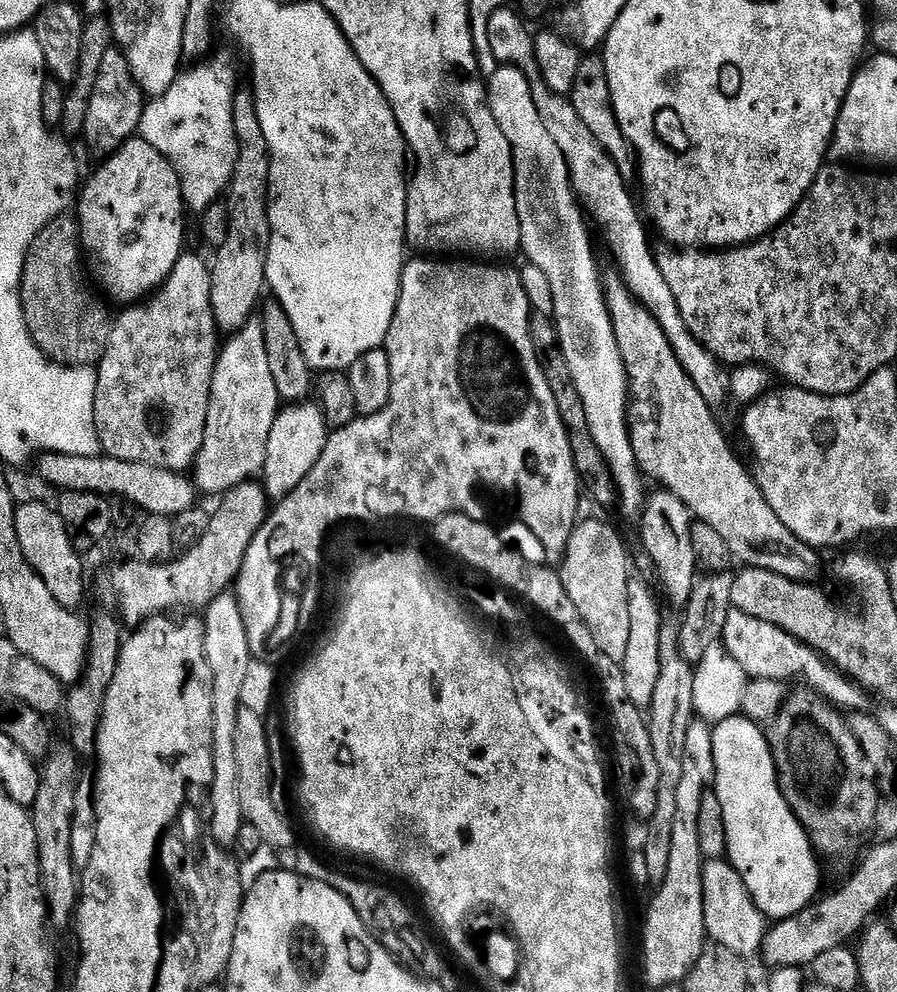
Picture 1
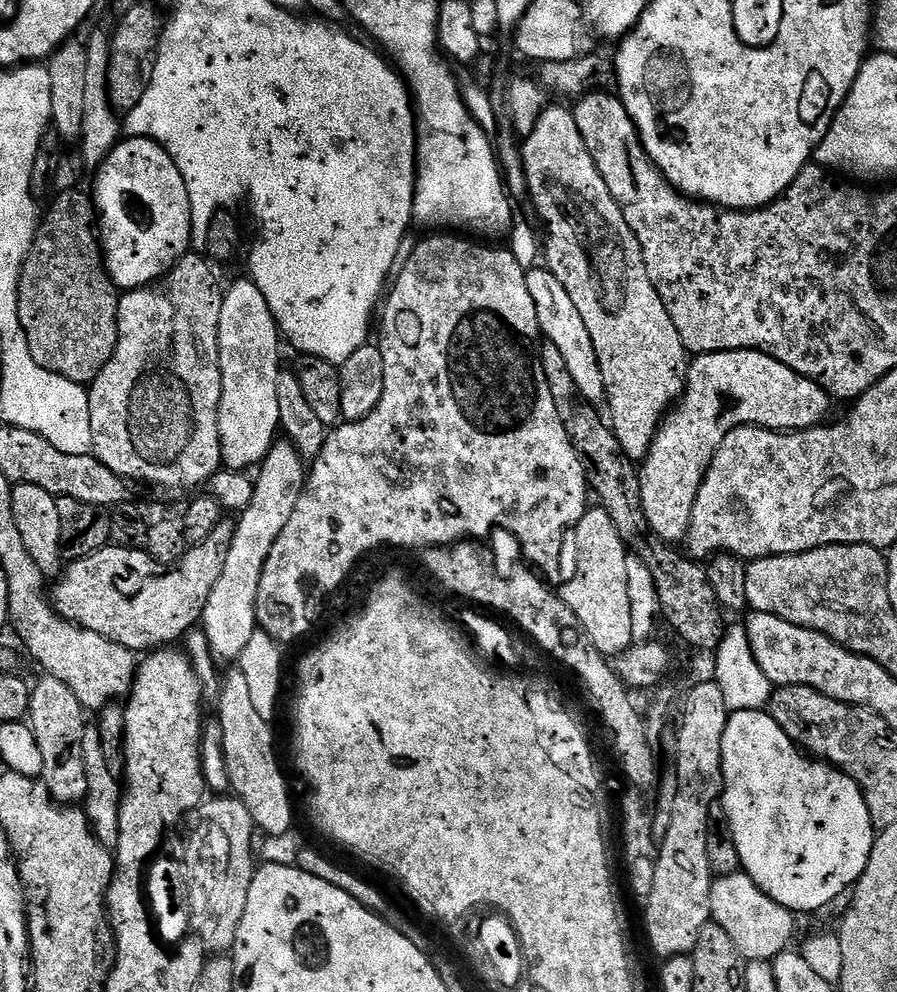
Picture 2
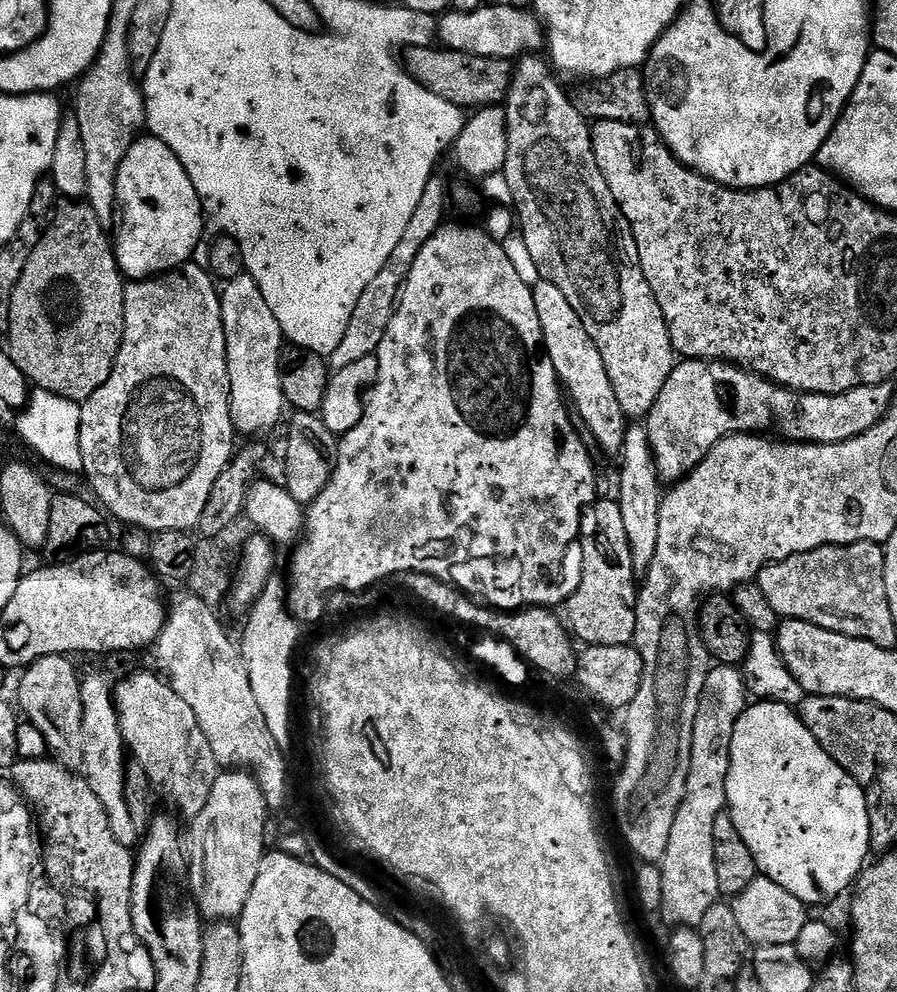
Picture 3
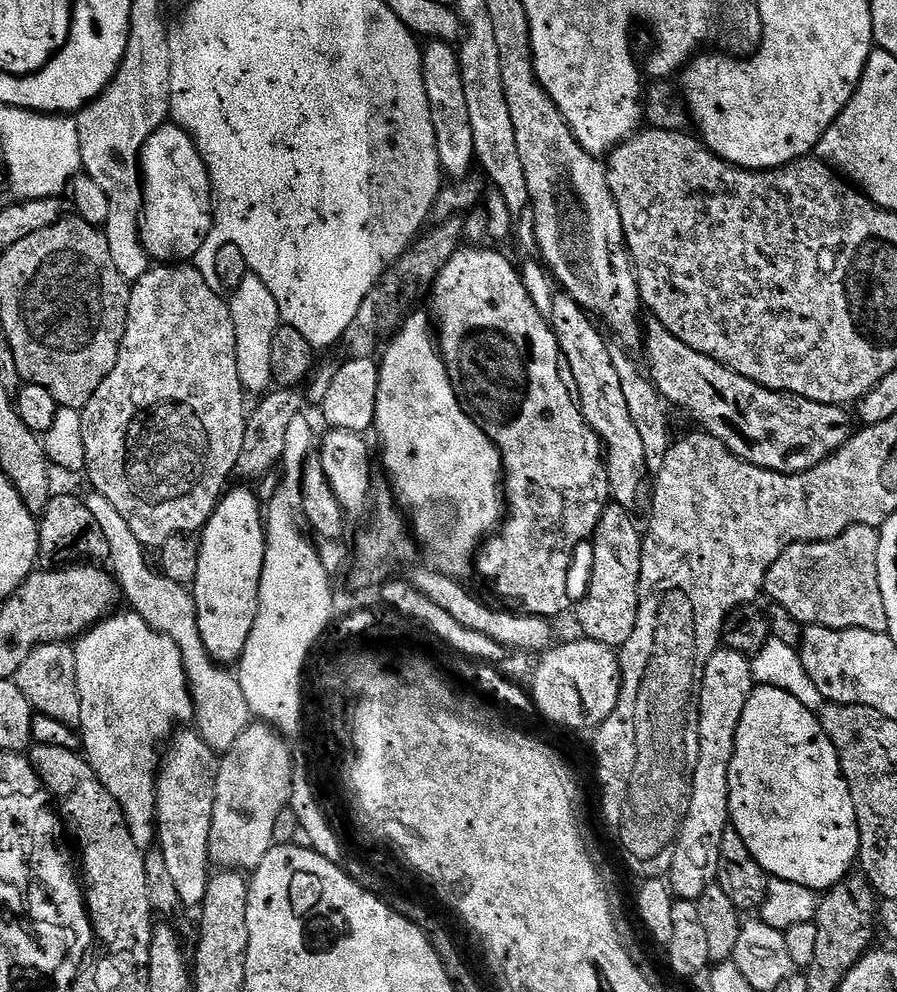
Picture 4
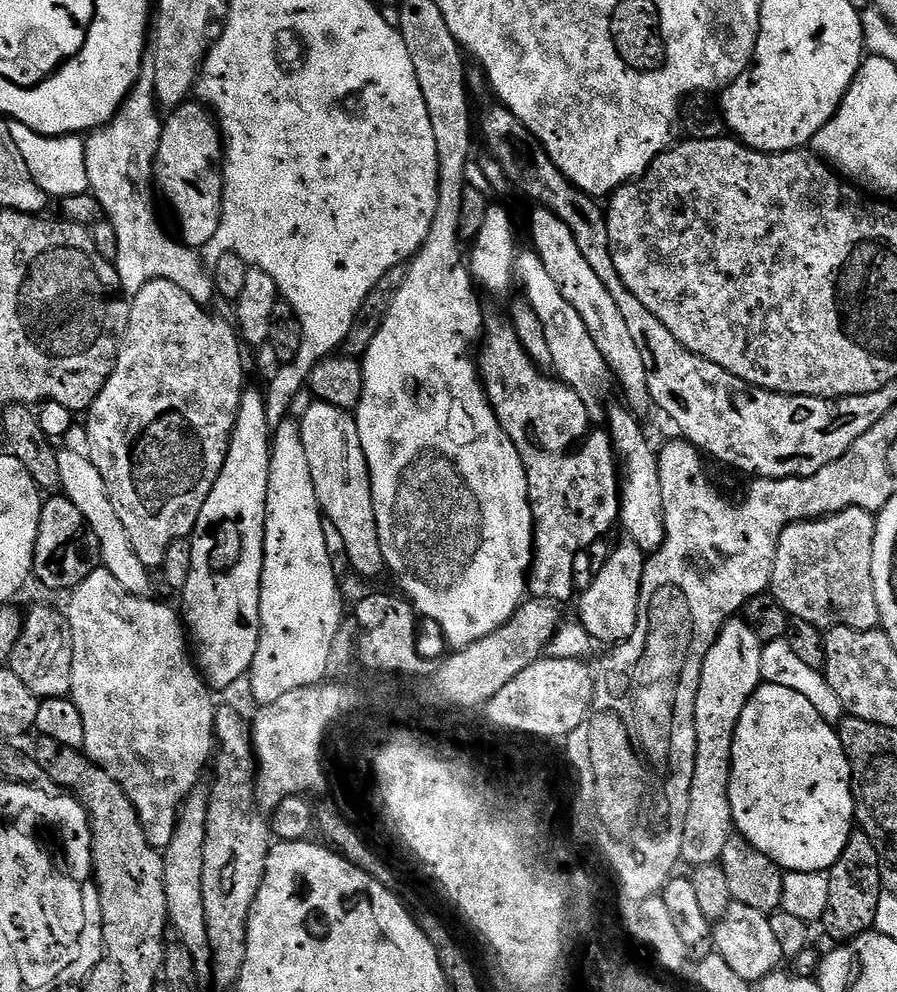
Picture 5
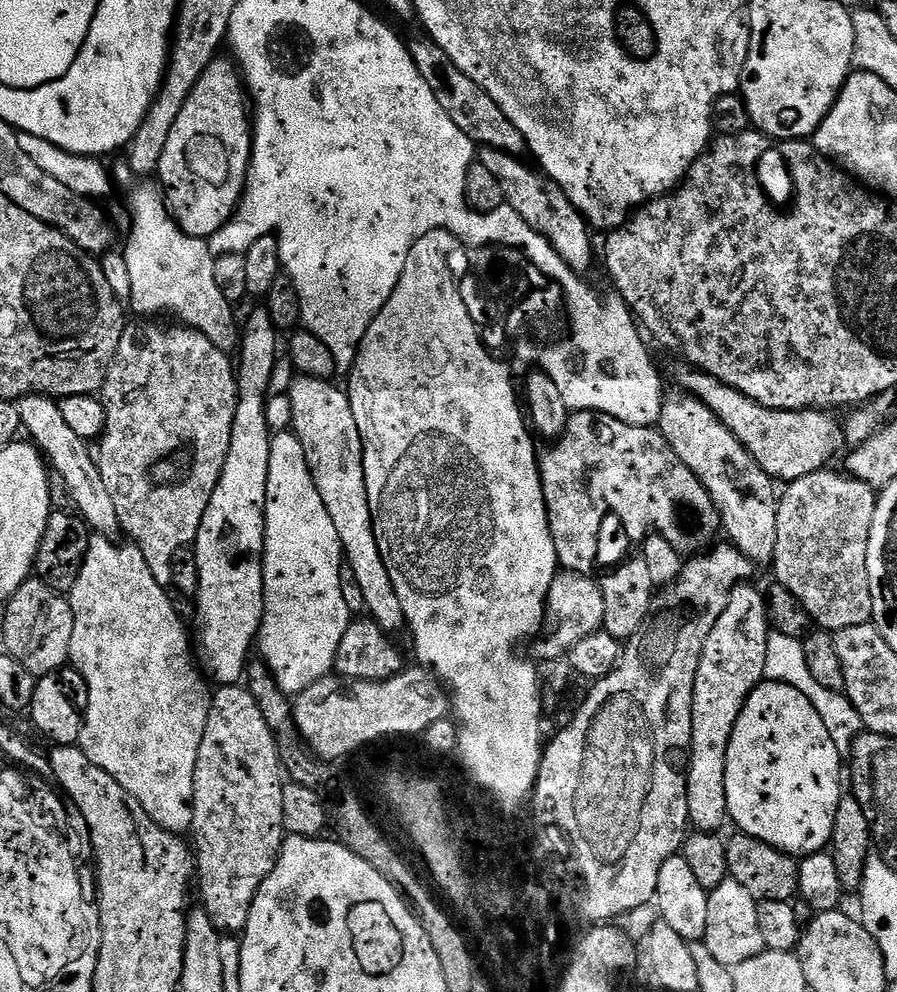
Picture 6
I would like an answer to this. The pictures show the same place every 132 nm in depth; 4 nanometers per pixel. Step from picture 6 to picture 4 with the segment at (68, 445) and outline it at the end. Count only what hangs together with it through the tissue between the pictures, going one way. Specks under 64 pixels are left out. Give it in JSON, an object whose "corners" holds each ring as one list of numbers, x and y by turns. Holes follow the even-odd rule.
{"corners":[[95,490,89,491,86,503,90,514,94,514,94,522,100,533,106,538,106,560,109,560,110,571,118,585,119,591,129,600,131,611,141,616,156,632,169,636,178,646,184,663,184,673,188,679,188,693,192,696,194,724,200,737,213,748,217,754,227,752,230,746,248,728,253,719,250,706,246,702,246,694,242,694,237,673,225,665,212,660,208,651,202,646,202,636,198,634,198,618,196,617,196,600,185,585,176,584,163,576,155,567,148,565,144,557,145,545,134,538,134,530,126,526,126,518,102,498]]}

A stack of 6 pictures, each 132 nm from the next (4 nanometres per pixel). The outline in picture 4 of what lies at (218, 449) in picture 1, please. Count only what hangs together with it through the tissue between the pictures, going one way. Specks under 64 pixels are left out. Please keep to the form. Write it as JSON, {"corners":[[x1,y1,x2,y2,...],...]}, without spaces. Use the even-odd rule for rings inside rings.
{"corners":[[246,275,242,282,230,293,228,309,234,322,236,335,236,373,245,393,264,394,273,387,272,367,270,366,270,342,274,342,274,334,281,327,282,321,278,302,274,302,274,294,266,290,266,282,254,275]]}

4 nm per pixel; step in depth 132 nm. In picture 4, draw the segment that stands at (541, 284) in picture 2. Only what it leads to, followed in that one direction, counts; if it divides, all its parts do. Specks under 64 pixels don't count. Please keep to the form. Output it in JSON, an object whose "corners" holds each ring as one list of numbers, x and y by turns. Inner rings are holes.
{"corners":[[563,290,557,291,552,297,550,323,563,363,570,373,580,412,601,442,611,503,620,504,629,510,635,509,635,504,644,492,644,482,647,478,649,481,650,473,642,438,634,427,634,418,630,418,630,406,622,394,622,382,618,382,618,372,614,370,610,346,592,326,593,319]]}

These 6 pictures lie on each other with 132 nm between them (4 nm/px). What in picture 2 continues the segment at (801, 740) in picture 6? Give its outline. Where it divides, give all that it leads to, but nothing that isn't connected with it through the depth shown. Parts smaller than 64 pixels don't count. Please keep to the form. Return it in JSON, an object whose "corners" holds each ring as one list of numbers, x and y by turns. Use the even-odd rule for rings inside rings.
{"corners":[[746,710,731,713,726,722,726,734,722,738,722,774,724,775,722,803,726,810,726,818,730,822,730,830,734,834,734,846,738,846,741,869,769,898,778,902,778,906,788,908,793,914,816,912,819,908,834,903,844,891,845,895,855,885,862,870,866,870,866,862,870,858,870,850,876,841,878,829,870,818,870,810,866,806,860,787,845,772,827,762,817,762,805,755,789,738,786,730,782,730,782,726,778,726,778,722,774,722,774,718,769,716,767,711]]}

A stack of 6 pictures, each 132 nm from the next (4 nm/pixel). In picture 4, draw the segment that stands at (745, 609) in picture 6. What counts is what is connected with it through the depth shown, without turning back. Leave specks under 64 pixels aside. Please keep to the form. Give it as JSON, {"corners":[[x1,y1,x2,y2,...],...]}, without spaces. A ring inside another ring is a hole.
{"corners":[[724,646,708,659,708,665,700,683,700,694,698,697,700,710,698,746,700,749,698,750,696,769,692,775,692,793,688,799,688,809,684,815,684,821,680,824,680,832,676,836,676,843,672,849,672,867,666,873,666,880,670,885,671,895,681,900,699,900,700,896,707,890,708,885,716,879,718,846,722,846,722,834,730,826,728,818,730,762,734,758,738,722,742,718,742,710,746,710,746,702,750,698,753,687,752,665,745,653,735,652]]}

